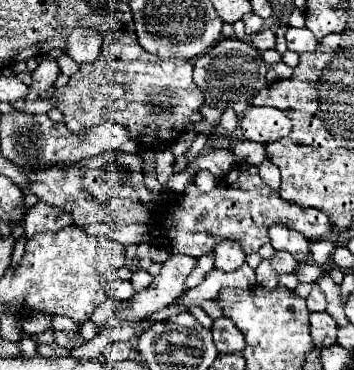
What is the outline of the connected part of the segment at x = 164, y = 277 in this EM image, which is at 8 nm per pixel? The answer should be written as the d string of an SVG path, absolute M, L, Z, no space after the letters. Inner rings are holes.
M174 255L162 265L162 271L154 277L148 289L130 297L132 307L126 311L120 311L120 309L114 311L114 317L126 319L126 321L138 321L170 305L174 299L178 299L186 291L186 279L196 267L196 263L198 263L196 257Z

